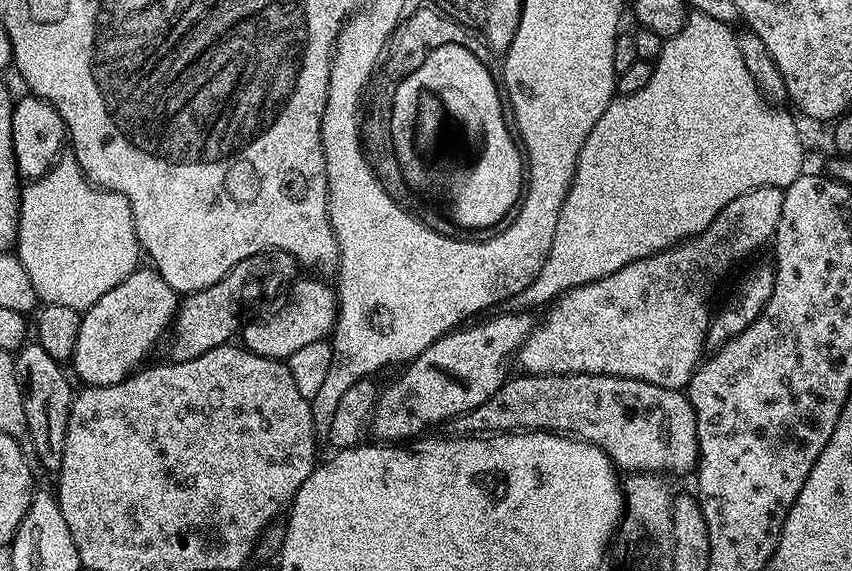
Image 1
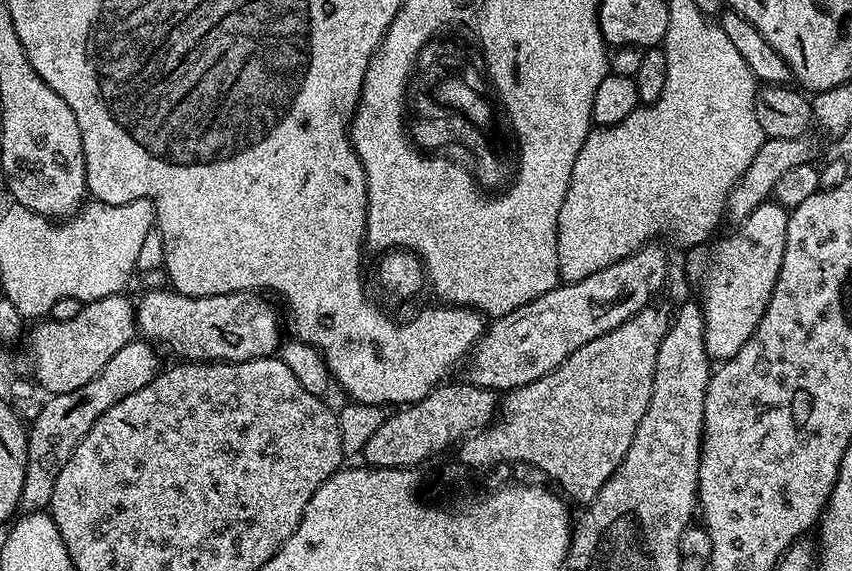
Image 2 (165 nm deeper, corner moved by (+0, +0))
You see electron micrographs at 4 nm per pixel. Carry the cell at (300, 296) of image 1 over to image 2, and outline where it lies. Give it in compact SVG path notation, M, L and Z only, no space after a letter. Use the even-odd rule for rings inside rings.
M178 291L148 292L135 305L134 315L139 335L143 339L170 351L184 362L227 362L256 360L259 356L273 355L282 343L280 320L268 300L256 292L231 292L217 296L184 296Z

